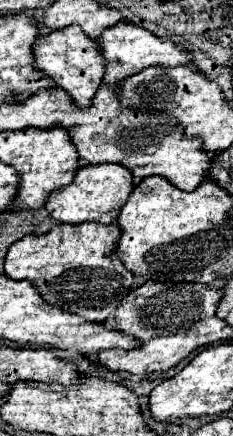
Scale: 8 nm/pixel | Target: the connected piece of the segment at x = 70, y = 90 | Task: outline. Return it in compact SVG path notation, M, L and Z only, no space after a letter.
M67 26L63 30L55 30L51 34L43 34L37 36L33 48L33 58L35 58L35 68L45 74L47 78L51 78L55 82L55 86L63 88L75 106L83 108L87 104L91 104L95 92L99 90L101 78L105 74L105 64L103 64L103 56L95 44L95 40L91 40L87 34L81 32L81 28L75 26Z

